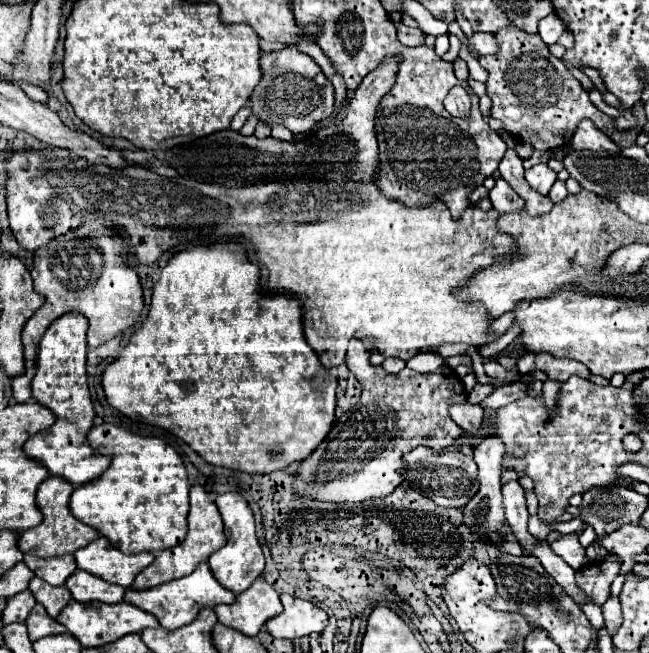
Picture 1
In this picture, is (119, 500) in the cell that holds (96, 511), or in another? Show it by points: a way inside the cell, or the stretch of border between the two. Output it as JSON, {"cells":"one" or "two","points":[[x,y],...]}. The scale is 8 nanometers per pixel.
{"cells":"one","points":[[95,503]]}

